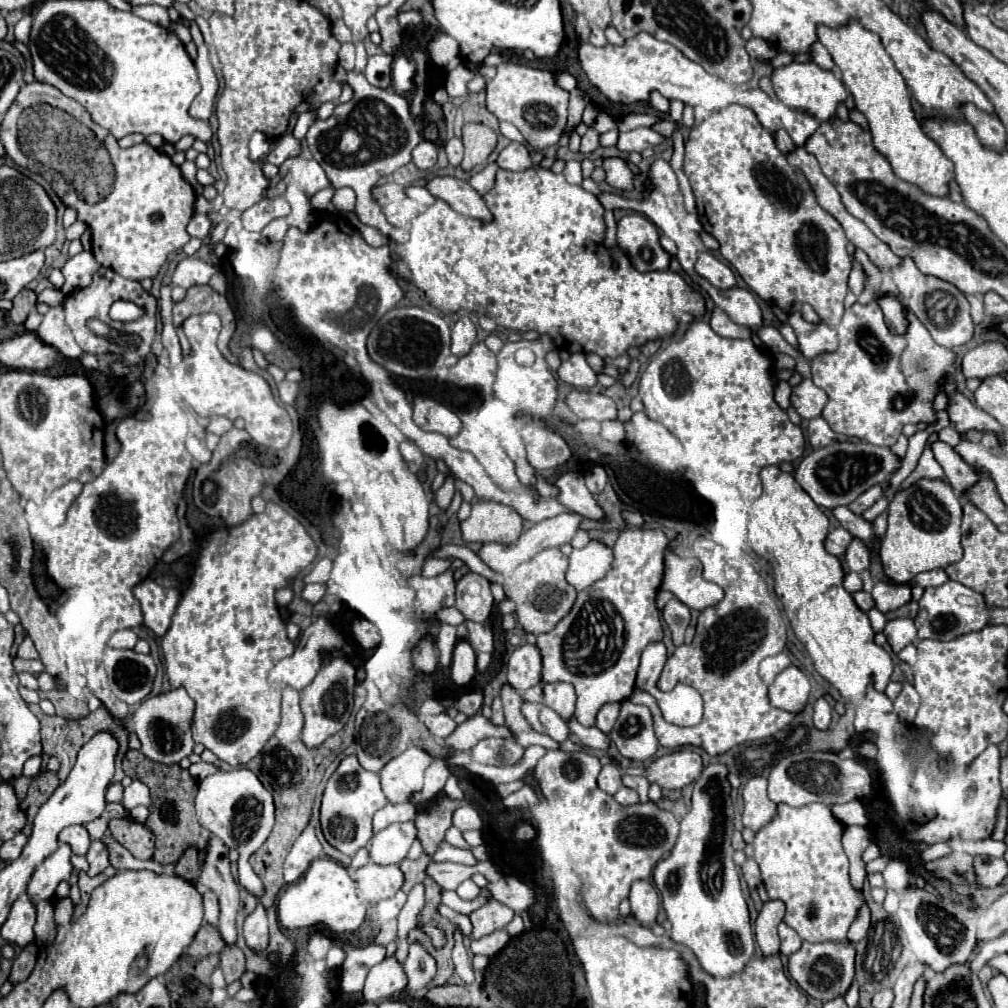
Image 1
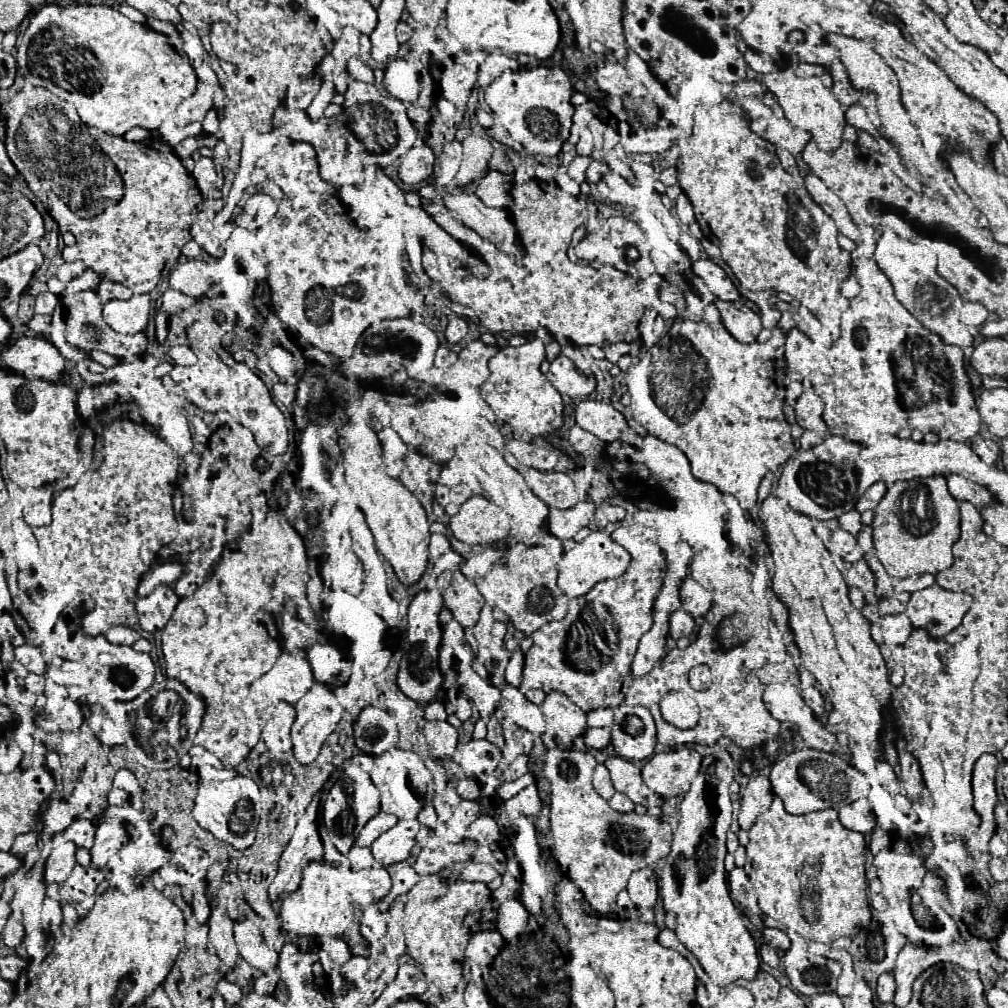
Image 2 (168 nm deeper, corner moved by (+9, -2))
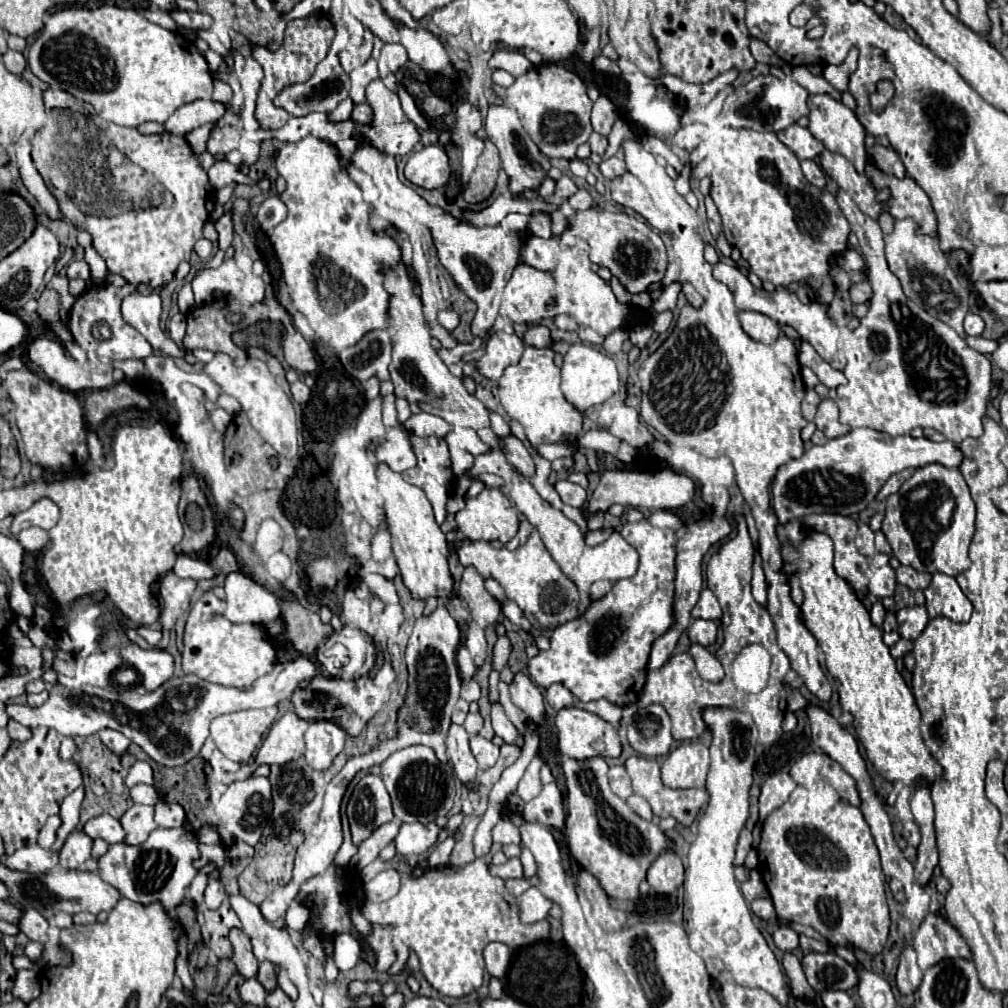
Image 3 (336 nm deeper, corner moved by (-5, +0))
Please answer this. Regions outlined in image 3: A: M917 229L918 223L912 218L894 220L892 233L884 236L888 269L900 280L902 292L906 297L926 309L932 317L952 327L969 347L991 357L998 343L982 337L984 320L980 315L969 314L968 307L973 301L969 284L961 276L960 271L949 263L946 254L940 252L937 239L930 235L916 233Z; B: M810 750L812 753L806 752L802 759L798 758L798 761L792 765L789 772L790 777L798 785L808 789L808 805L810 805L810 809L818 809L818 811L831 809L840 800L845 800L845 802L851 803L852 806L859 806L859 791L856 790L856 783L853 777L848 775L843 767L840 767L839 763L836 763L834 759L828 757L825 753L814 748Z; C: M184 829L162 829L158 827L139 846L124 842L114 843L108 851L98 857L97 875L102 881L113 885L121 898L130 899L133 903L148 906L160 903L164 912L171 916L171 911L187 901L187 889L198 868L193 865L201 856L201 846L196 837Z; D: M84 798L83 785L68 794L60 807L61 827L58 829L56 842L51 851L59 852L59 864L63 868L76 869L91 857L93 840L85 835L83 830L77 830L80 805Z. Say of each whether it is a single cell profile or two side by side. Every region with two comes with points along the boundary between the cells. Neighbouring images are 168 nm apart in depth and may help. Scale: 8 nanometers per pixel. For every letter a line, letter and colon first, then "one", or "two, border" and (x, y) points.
A: two, border (968, 314), (962, 322), (963, 330), (968, 335), (980, 336)
B: one
C: one
D: two, border (76, 830), (64, 840), (59, 851)

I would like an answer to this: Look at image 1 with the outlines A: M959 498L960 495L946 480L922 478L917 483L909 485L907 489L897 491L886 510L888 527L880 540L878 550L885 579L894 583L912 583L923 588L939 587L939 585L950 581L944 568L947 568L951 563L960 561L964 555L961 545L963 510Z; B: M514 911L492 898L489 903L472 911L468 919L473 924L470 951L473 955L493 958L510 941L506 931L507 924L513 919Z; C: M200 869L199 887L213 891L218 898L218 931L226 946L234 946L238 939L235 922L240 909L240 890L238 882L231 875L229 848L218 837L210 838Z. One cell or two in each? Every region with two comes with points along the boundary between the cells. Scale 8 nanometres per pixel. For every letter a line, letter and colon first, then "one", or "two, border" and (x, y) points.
A: two, border (943, 569), (933, 568), (921, 571), (911, 582)
B: two, border (505, 928), (497, 928), (478, 938), (472, 939)
C: one

